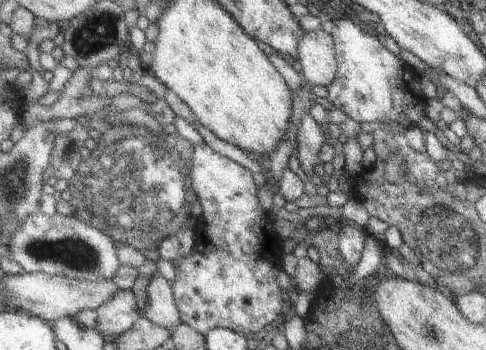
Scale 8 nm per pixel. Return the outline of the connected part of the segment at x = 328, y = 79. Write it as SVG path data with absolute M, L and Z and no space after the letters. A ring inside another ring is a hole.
M321 28L305 32L297 47L297 60L302 65L305 83L328 87L336 79L337 59L331 34Z

